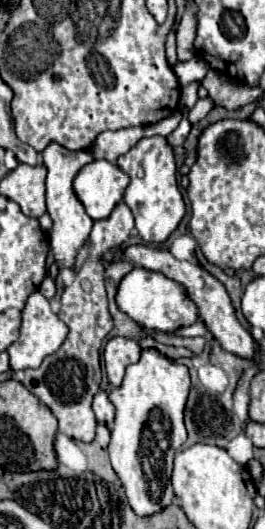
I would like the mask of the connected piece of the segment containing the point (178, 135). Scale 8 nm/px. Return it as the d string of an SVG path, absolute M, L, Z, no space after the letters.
M184 110L181 112L182 114L182 122L180 122L180 126L172 132L172 134L168 134L168 144L172 144L174 148L176 146L180 146L184 140L186 140L186 136L188 136L188 132L190 132L190 122L188 122L188 112L189 110Z

